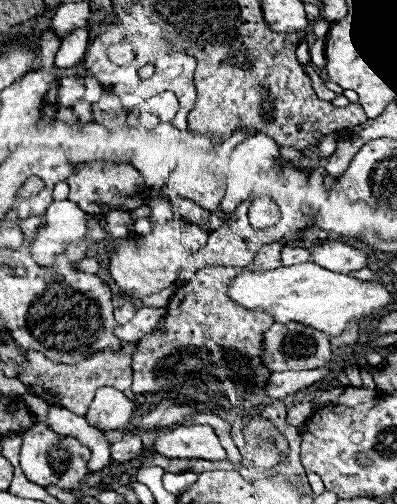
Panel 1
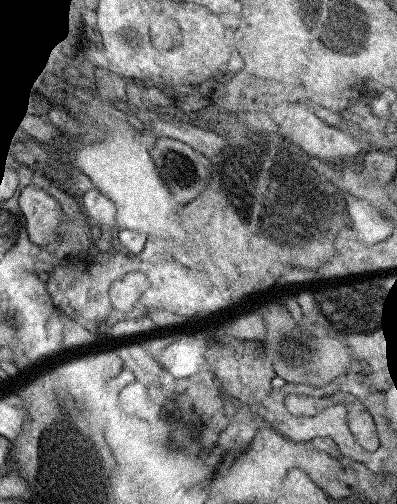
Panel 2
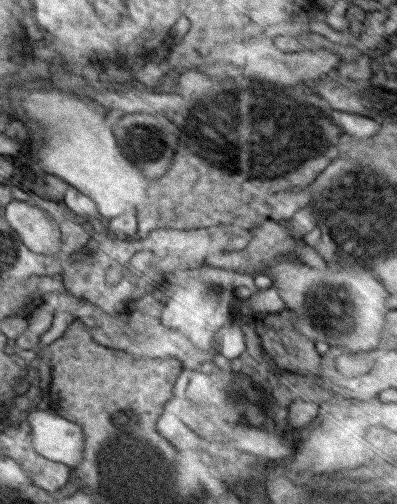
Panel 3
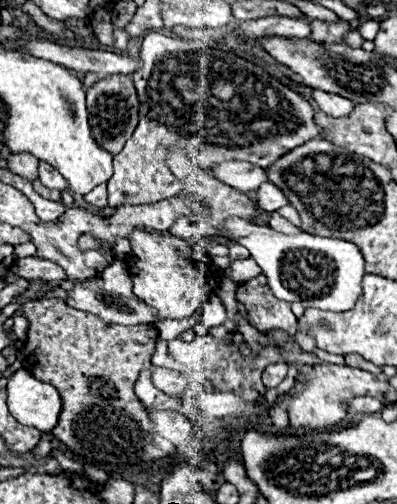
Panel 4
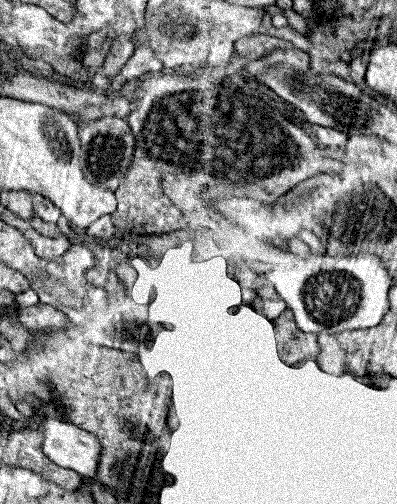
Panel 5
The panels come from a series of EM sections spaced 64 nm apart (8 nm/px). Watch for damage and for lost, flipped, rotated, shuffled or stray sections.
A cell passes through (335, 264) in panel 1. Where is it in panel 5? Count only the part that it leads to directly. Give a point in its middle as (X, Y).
(44, 208)

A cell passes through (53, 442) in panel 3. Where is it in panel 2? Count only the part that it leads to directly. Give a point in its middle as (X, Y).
(1, 410)

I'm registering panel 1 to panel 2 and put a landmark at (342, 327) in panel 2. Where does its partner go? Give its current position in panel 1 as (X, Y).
(53, 291)

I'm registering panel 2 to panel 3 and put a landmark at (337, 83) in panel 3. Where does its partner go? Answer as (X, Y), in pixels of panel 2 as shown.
(362, 167)

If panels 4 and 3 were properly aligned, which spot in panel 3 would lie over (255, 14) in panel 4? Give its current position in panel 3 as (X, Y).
(294, 46)

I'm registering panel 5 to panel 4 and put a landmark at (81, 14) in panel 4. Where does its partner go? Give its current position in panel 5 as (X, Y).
(72, 58)

